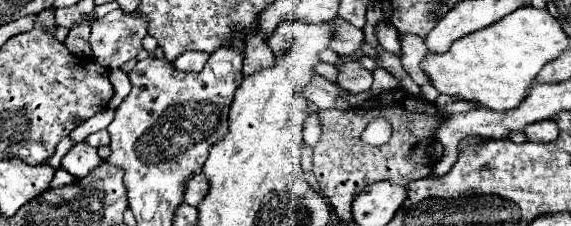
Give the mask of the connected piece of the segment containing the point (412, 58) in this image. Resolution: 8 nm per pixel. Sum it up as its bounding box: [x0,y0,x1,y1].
[400,35,440,101]

